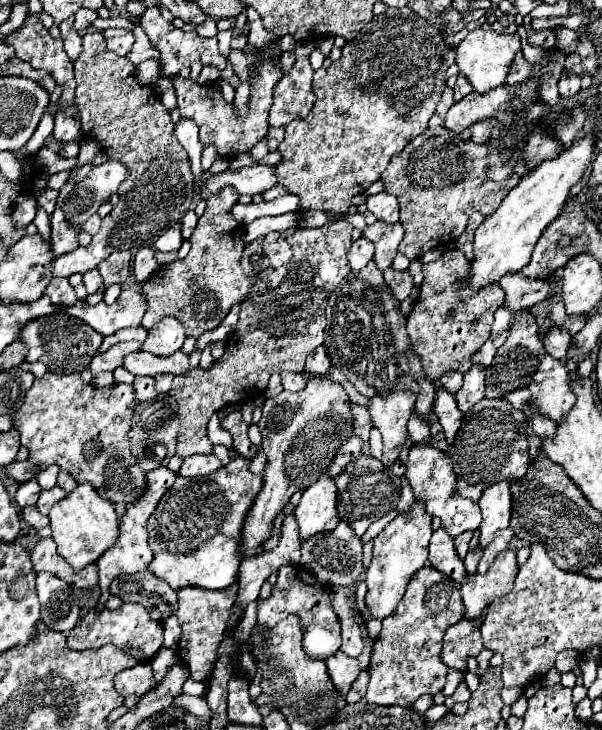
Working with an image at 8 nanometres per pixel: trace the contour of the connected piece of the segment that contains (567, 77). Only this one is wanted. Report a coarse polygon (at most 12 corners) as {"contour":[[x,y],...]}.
{"contour":[[563,72],[557,86],[561,96],[579,92],[581,80]]}

